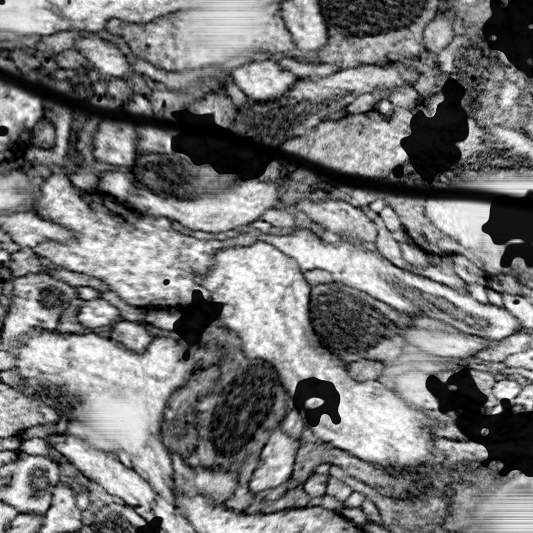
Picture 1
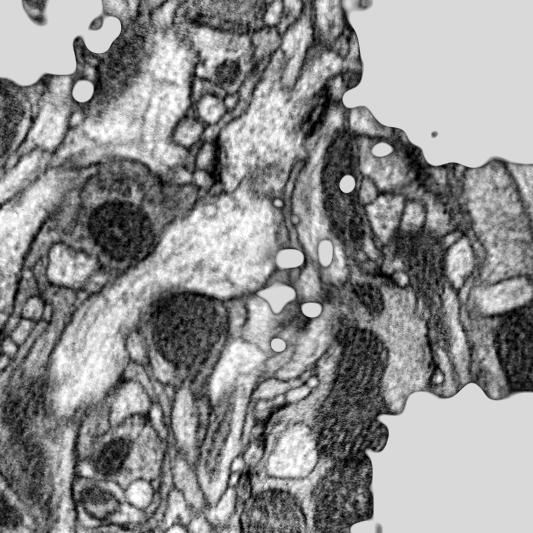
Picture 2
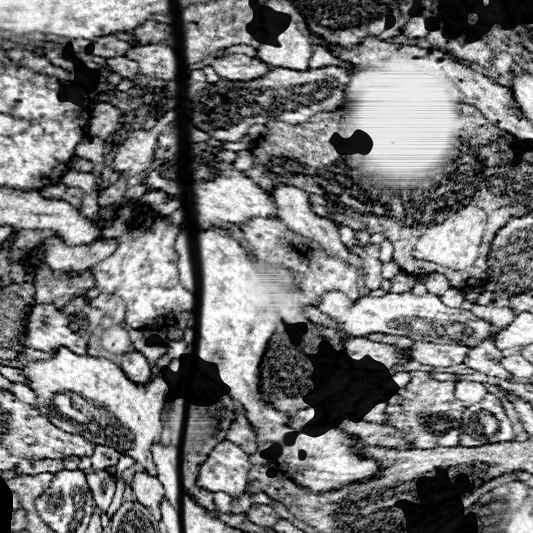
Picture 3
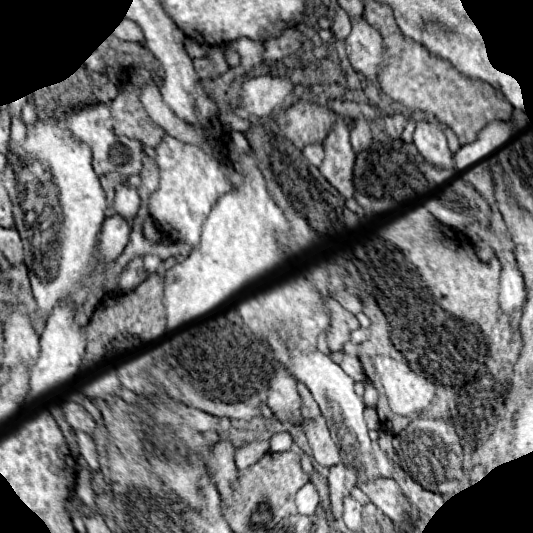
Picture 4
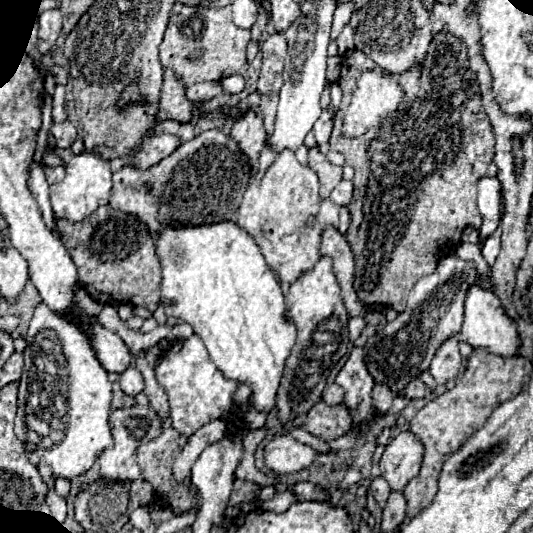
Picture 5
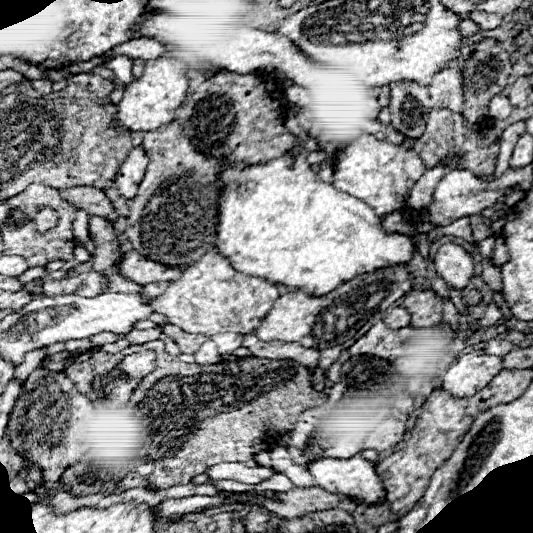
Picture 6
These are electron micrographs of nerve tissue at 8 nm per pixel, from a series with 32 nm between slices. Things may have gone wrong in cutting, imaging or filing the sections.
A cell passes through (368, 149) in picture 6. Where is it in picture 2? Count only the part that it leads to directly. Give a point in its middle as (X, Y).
(274, 130)

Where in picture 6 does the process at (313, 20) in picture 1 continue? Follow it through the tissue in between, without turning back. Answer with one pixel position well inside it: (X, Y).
(356, 476)

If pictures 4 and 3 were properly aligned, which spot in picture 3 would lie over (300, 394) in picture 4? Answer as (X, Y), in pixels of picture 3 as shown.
(376, 341)

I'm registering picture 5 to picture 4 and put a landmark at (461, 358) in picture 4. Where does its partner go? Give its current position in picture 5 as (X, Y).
(436, 130)

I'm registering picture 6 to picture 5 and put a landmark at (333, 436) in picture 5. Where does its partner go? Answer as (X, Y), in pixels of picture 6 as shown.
(441, 311)

